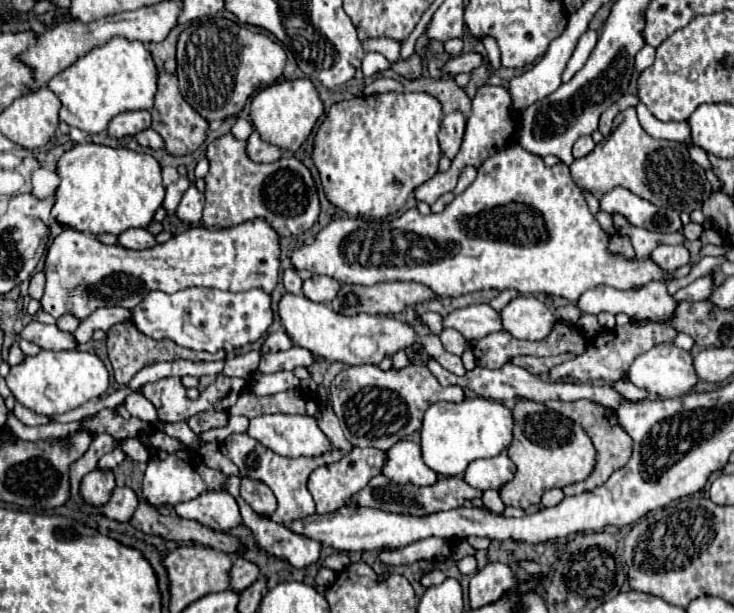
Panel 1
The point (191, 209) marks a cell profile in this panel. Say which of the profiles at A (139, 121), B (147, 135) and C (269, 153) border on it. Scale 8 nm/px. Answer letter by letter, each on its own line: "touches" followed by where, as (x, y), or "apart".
A: apart
B: apart
C: apart

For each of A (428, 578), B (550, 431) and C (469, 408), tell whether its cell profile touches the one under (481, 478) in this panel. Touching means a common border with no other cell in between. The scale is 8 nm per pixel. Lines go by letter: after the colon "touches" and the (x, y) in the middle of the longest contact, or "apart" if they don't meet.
A: apart
B: touches (513, 474)
C: touches (481, 458)

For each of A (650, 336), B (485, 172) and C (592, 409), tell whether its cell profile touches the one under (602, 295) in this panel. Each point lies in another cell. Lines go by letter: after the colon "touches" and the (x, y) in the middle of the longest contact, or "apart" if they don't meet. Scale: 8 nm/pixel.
A: touches (656, 321)
B: touches (620, 289)
C: apart

